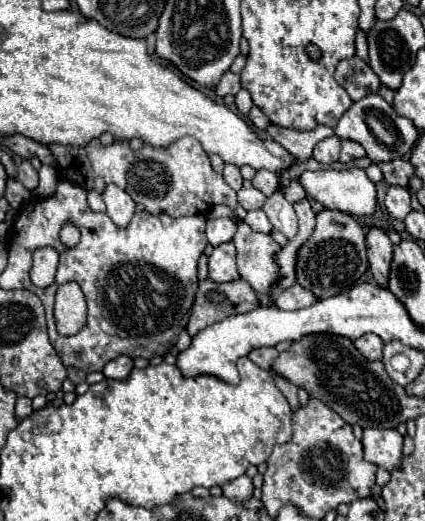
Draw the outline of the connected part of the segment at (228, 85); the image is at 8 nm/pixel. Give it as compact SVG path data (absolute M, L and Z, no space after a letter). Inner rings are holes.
M226 71L224 77L220 79L218 87L216 87L216 95L224 97L224 95L236 95L240 91L240 77L232 71Z

